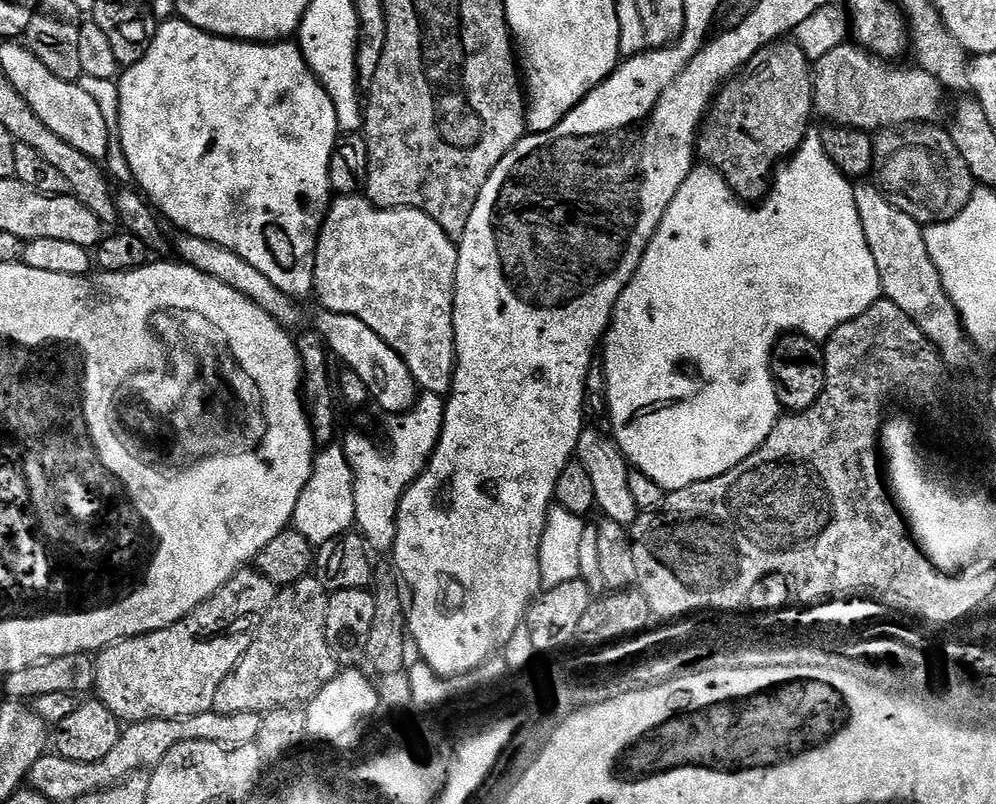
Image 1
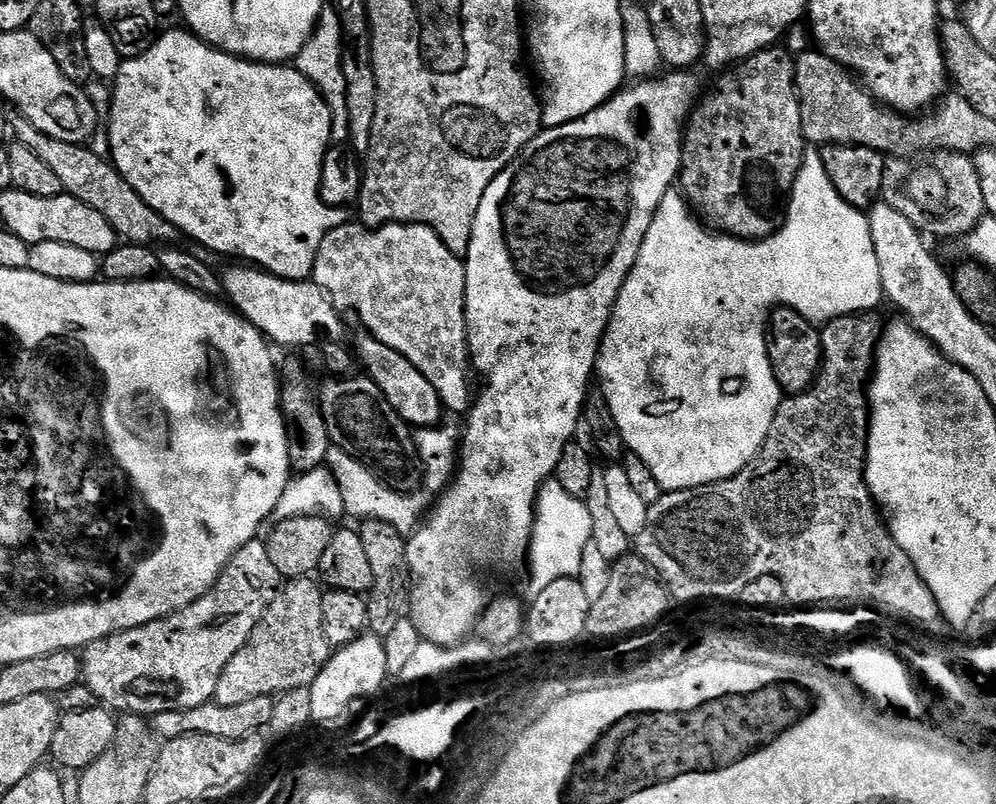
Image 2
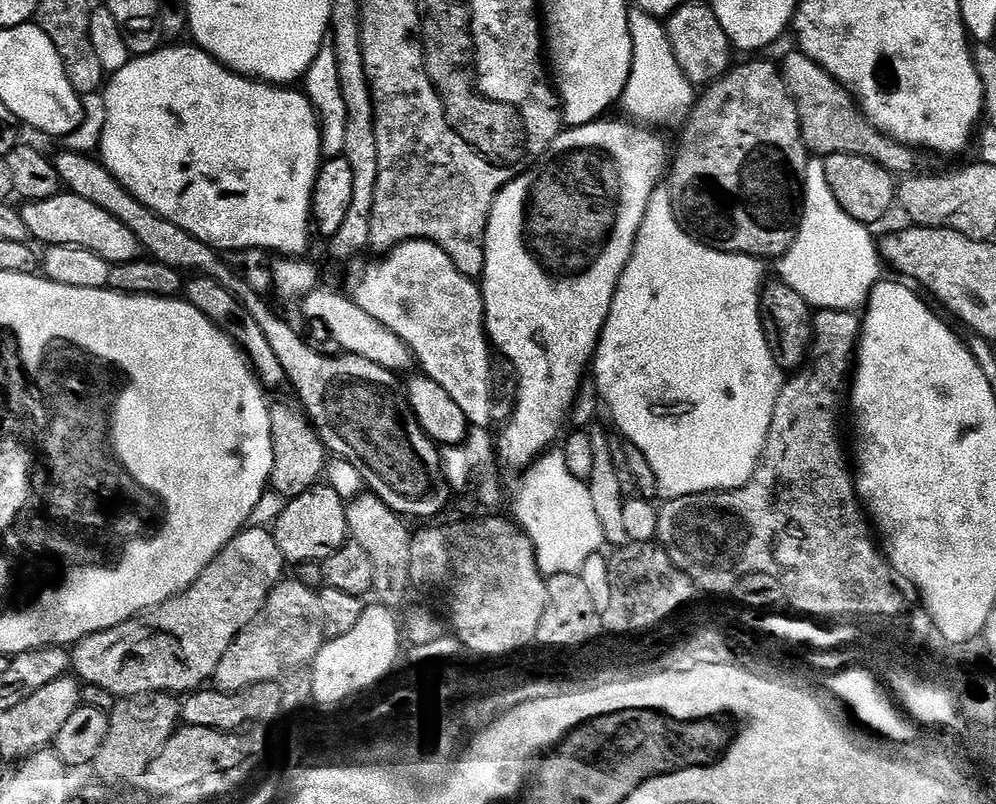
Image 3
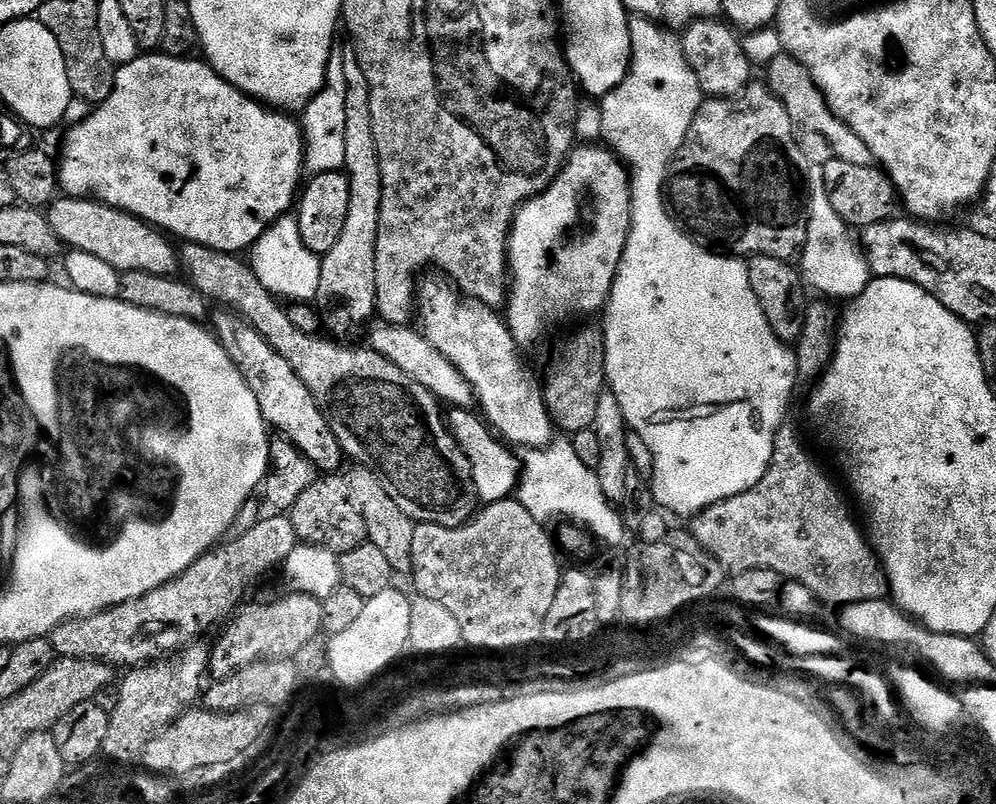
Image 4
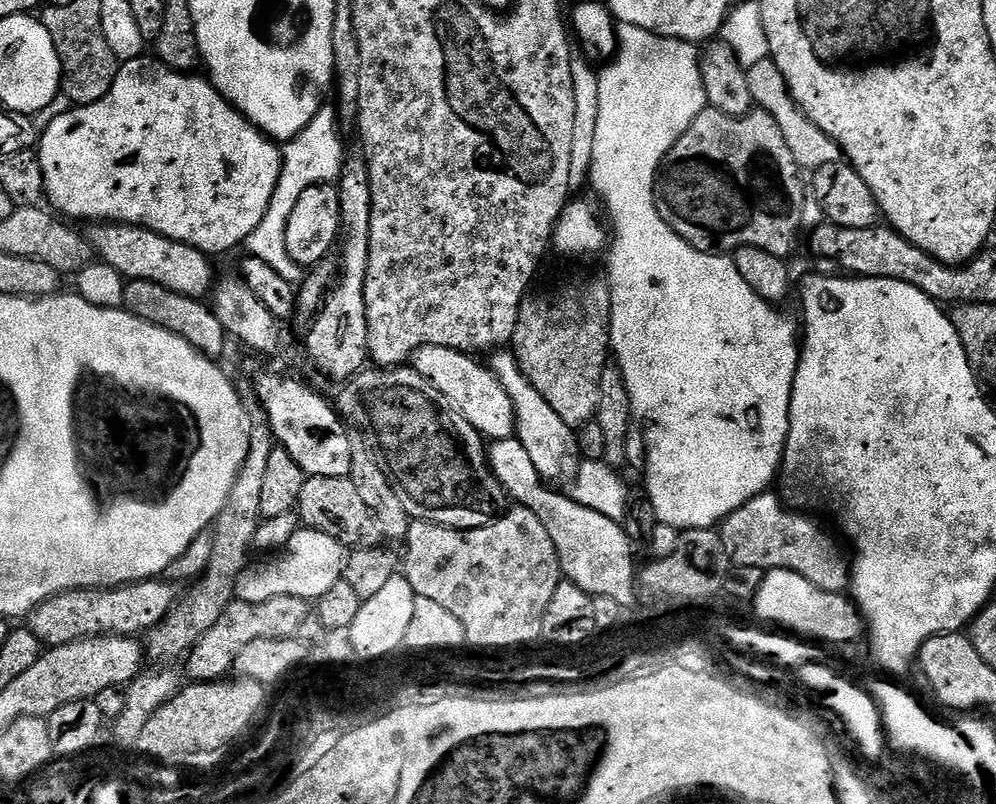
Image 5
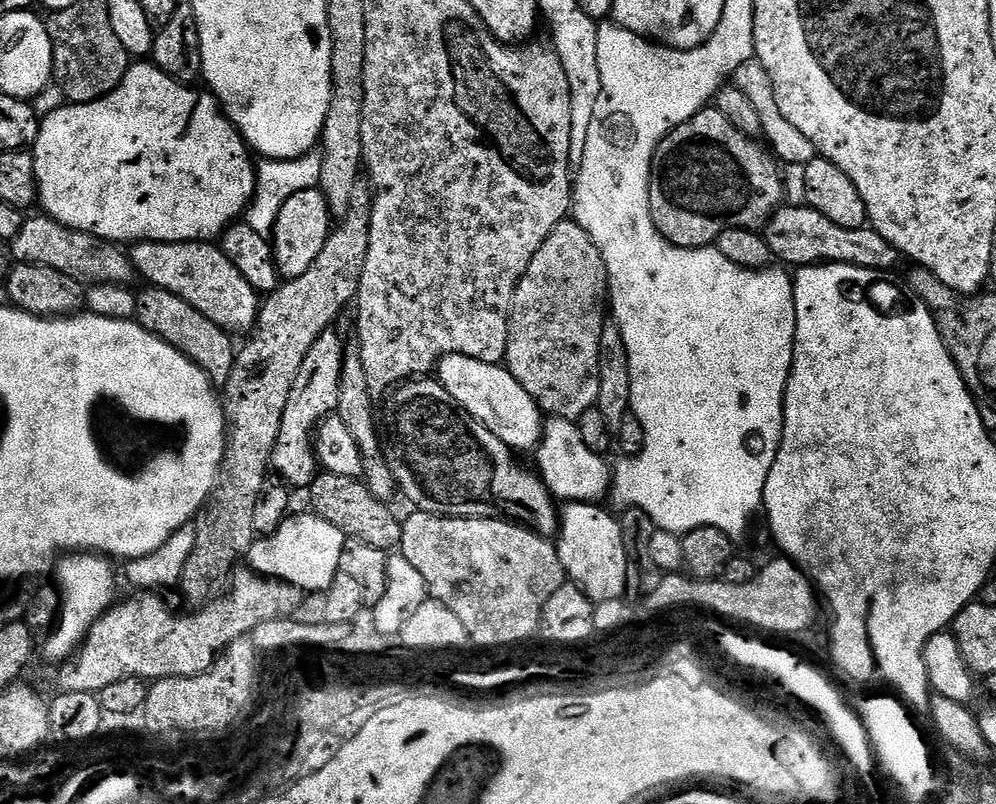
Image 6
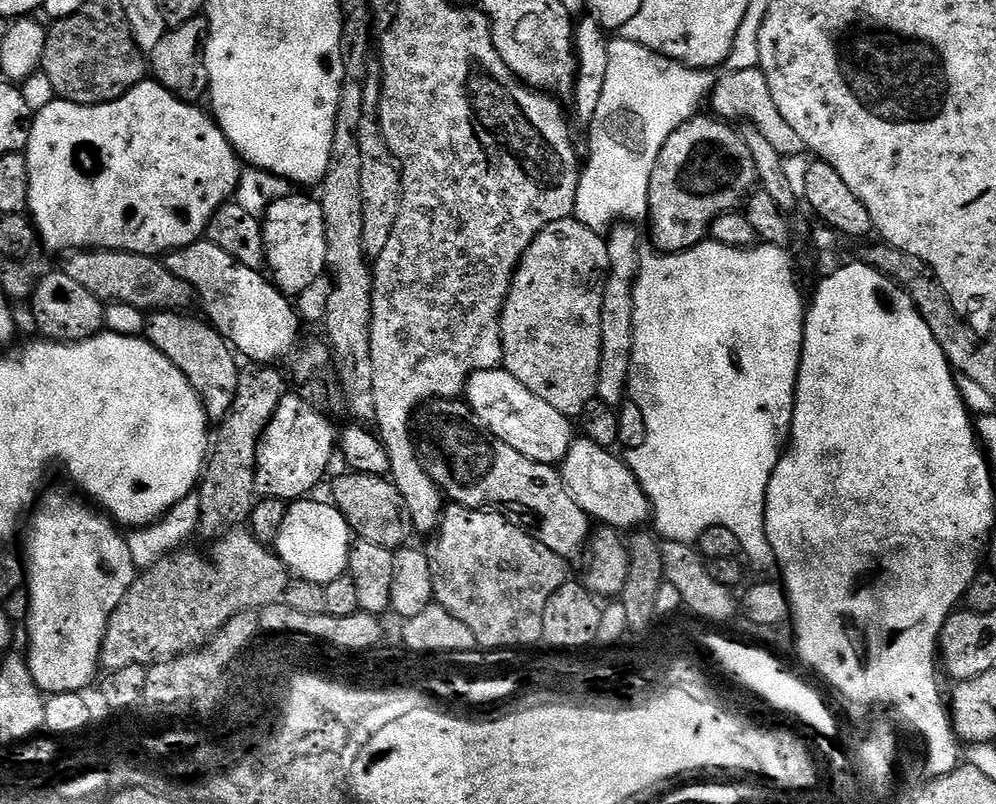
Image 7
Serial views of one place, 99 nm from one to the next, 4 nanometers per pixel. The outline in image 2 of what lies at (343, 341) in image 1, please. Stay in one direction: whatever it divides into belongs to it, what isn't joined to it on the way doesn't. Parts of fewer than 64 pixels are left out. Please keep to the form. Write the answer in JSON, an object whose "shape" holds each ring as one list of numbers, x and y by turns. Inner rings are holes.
{"shape":[[371,334,363,335,356,340,355,355,368,379,380,387,382,394,386,394,386,400,390,402,392,409,413,429,437,427,443,421,440,419,446,416,446,409,440,400,438,390,430,386,426,374,422,374,422,370,418,370,414,362,398,354,398,350,390,350,390,346,386,346,378,337]]}

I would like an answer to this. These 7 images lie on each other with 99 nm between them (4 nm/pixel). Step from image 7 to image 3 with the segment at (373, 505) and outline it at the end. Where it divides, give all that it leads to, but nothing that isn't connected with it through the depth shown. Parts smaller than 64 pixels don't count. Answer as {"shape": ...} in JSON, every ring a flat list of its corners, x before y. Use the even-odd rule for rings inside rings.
{"shape":[[317,486,298,498,287,501,284,509,274,521,274,535,278,550,282,550,285,561,292,564,322,562,330,554,349,543,346,522,346,501,329,486]]}

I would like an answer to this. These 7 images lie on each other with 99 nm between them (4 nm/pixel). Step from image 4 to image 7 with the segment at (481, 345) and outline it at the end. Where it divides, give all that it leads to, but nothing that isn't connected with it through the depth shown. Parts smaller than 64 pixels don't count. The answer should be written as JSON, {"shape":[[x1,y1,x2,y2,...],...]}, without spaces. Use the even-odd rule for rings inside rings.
{"shape":[[583,438,573,439,566,458,559,465,562,482,570,497,593,521,615,530,636,530,649,523,652,504,642,490,638,478,629,470,623,459,616,457,615,451,600,448,594,442]]}

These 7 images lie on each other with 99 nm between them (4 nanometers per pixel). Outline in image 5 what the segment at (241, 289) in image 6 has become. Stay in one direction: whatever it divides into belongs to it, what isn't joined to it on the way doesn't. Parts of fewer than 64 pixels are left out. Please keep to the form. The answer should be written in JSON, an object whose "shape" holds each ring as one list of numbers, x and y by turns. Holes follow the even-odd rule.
{"shape":[[96,222,87,229,88,241,92,243,92,251,103,263,114,266,125,281,149,280,158,282,158,286,166,286,166,290,174,290,178,294,204,298,214,287,212,264,207,255,199,252,194,246,183,244,177,240,165,240,162,234,141,228,138,224,114,224]]}

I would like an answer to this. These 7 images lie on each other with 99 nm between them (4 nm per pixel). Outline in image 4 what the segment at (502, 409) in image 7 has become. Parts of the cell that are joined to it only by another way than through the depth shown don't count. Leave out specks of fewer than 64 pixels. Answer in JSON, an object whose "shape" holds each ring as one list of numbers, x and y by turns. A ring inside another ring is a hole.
{"shape":[[383,322,377,323,377,325,372,332,372,340,370,340,370,347,373,350,385,356,390,362,394,362,394,366,398,366,398,370,402,370,402,374,406,374,410,378,414,378,414,382,426,386,426,390,434,393,437,400,445,405,467,409,473,407,472,388,466,382,466,378,462,378,459,370,446,358,442,358,442,354,438,354,438,350,434,350,434,346,430,346,427,338,415,327,412,329,412,326]]}

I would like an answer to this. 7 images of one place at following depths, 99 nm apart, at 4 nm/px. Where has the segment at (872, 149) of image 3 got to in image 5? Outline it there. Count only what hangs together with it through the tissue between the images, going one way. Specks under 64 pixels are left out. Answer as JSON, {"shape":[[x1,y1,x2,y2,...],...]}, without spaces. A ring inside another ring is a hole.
{"shape":[[772,59,754,62,754,66,750,66,747,70,753,105,759,111,770,114,774,122,778,122,782,135,786,138,786,146,790,146,790,154,794,154,802,170,815,170,830,162,841,162,840,147,822,130,818,130,814,121,794,102,794,98,788,93,786,78,782,78,782,70,778,70]]}

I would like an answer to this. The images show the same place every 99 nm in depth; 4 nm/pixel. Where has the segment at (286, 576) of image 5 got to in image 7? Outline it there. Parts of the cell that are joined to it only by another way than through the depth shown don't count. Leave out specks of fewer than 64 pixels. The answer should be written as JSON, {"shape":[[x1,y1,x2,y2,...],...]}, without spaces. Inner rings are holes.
{"shape":[[305,498,287,505,285,521,278,531,274,551,284,567,299,579,325,585,334,582,334,578,345,575,354,533,336,507,316,499]]}

